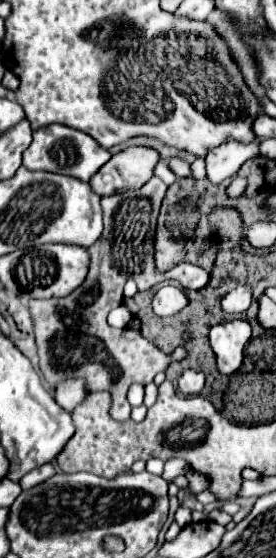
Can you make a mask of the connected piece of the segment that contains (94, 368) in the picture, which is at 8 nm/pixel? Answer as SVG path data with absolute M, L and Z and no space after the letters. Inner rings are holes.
M149 178L139 190L113 194L101 198L103 208L103 224L105 230L101 238L87 248L89 252L89 274L85 282L73 290L65 298L49 298L49 300L29 300L27 308L33 316L35 326L35 342L37 342L37 356L39 356L39 370L49 382L51 390L57 390L61 380L69 378L83 378L85 388L89 392L109 392L111 394L111 408L109 414L113 420L125 422L129 420L131 406L127 404L127 388L135 382L146 385L151 383L157 372L163 372L171 360L181 360L185 352L173 352L165 356L153 343L141 336L140 330L131 328L117 329L107 324L107 314L111 308L119 306L123 300L123 286L127 278L135 278L139 290L153 288L169 278L177 280L185 290L199 290L209 282L209 274L193 264L179 264L171 272L149 272L153 268L153 236L155 236L155 222L159 214L161 200L165 196L167 184L159 178ZM121 210L121 226L135 228L135 242L129 246L121 246L121 258L113 258L113 236L115 234L115 216Z

